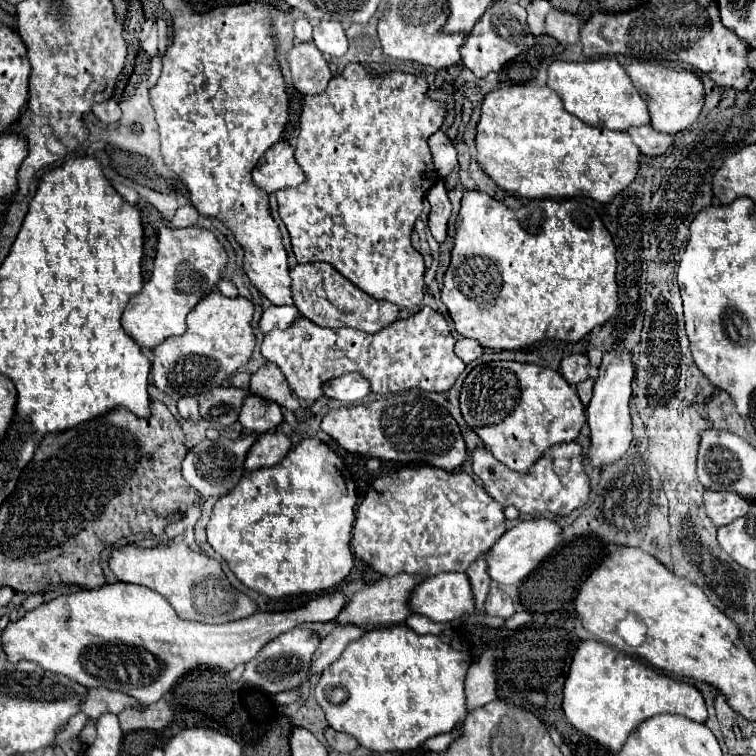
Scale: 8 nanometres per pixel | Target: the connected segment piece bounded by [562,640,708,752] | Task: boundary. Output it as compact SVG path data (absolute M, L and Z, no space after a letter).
M596 640L578 642L564 684L562 708L568 722L576 730L610 748L612 752L618 752L628 734L650 716L680 714L694 722L704 722L708 718L704 698L694 684L672 680L670 676L646 666L638 658L626 656Z

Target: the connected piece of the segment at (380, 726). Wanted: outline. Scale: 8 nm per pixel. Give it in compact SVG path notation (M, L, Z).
M394 624L368 630L360 640L350 642L342 656L332 662L320 676L314 696L326 714L328 724L358 740L360 746L374 754L416 750L424 740L450 732L466 718L464 676L470 668L470 656L444 644L434 634L416 634L406 624Z

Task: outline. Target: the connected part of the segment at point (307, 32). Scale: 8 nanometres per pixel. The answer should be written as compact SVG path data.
M300 18L294 22L294 34L300 42L310 42L312 40L312 26L306 18Z

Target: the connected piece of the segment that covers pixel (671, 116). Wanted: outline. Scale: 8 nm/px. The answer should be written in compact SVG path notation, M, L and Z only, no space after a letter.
M630 64L626 66L626 72L632 80L632 84L638 88L640 96L648 104L650 112L650 124L656 128L656 132L666 134L678 134L686 130L700 114L704 104L704 88L698 74L690 68L666 68L666 66L652 66L652 64Z

